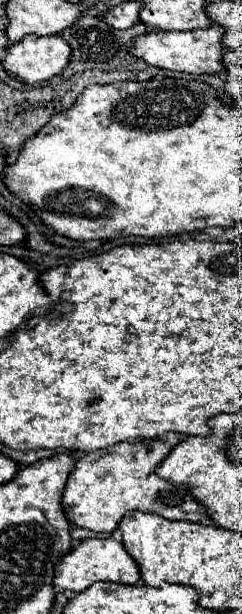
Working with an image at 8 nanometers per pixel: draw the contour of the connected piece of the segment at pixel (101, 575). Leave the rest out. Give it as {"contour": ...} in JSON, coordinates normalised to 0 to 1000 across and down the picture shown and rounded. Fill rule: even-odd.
{"contour":[[[463,875],[347,878],[314,894],[273,901],[223,923],[223,953],[248,959],[331,966],[397,946],[463,946],[463,950],[504,950],[504,953],[562,953],[579,946],[570,920],[554,917],[554,910],[537,910],[504,884],[488,884]]]}

